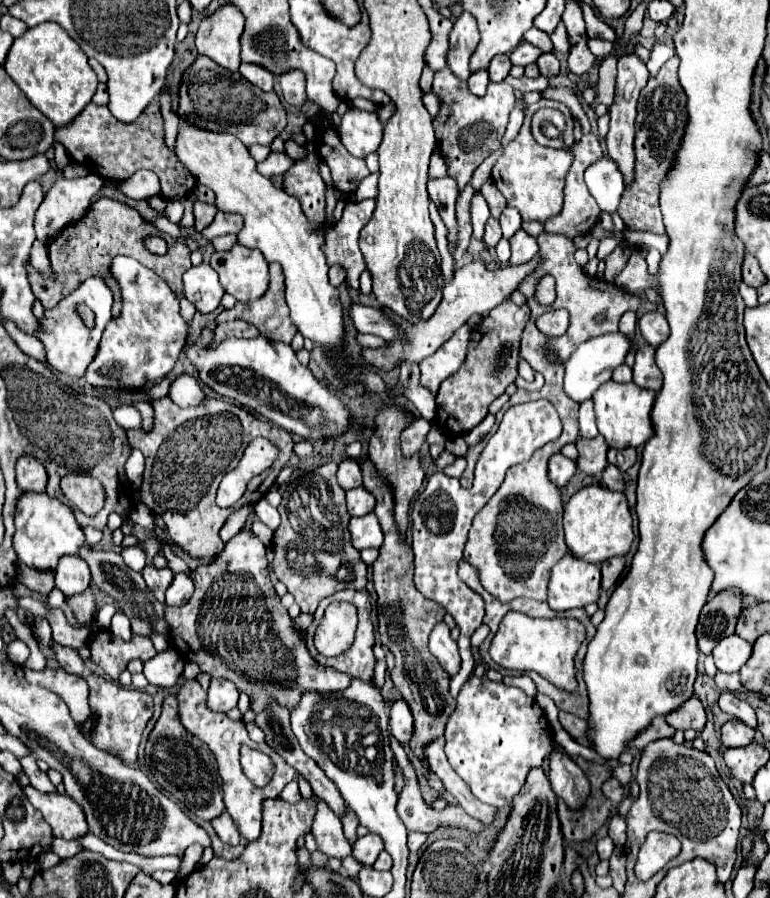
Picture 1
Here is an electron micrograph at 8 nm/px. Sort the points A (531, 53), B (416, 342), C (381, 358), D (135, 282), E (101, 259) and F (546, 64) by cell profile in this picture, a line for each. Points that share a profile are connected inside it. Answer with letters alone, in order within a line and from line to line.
A
B C
D
E
F

